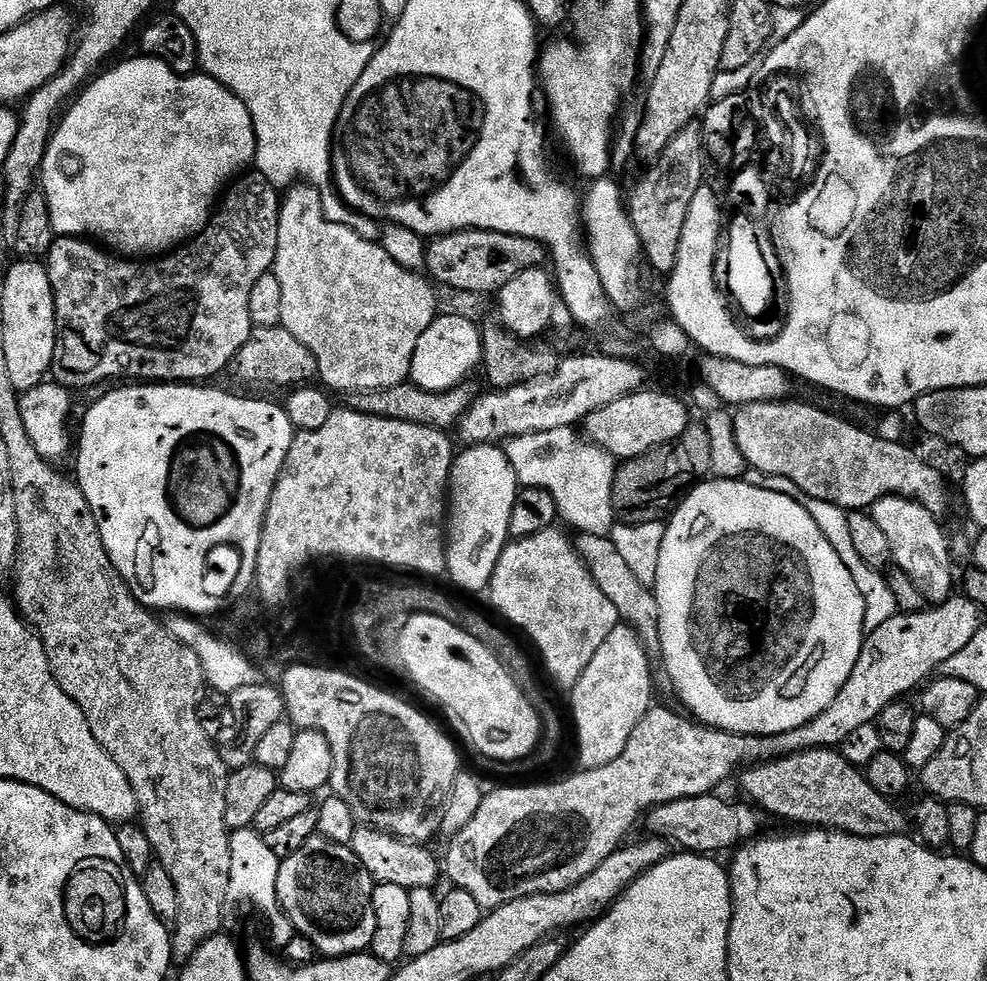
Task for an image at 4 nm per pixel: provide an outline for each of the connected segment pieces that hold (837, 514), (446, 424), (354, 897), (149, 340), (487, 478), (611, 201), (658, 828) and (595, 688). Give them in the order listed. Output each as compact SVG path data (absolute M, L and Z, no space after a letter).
M788 484L786 491L790 498L794 498L798 502L798 506L802 506L802 510L806 510L806 514L810 514L810 518L814 518L814 522L818 522L818 530L822 530L822 534L826 534L826 542L830 542L830 546L834 546L834 550L838 550L838 558L842 558L842 562L846 562L846 570L850 570L850 578L854 578L854 586L858 586L858 594L862 594L865 633L878 630L878 626L890 622L890 618L898 615L900 607L898 602L894 602L894 593L890 591L887 575L881 569L871 568L866 560L857 553L847 522L849 513L830 502L822 502L822 498L810 498L810 494L806 494L806 490L798 490L798 486L793 484Z
M467 380L446 392L422 391L416 384L404 381L398 386L388 387L386 390L373 392L357 392L351 397L350 407L356 412L370 414L392 421L410 422L412 425L424 425L440 431L453 429L461 417L468 412L478 395L478 389Z
M315 835L290 858L281 860L278 870L278 902L280 908L288 916L293 929L306 937L321 957L349 956L355 952L367 952L374 942L374 910L372 909L372 876L360 864L347 844L330 842L328 837Z
M244 174L239 177L223 193L222 199L218 204L218 211L215 213L214 219L203 228L199 234L192 237L187 244L161 255L159 258L149 259L147 262L133 262L128 258L121 258L119 255L113 254L111 251L105 250L99 243L93 242L88 238L78 236L57 236L55 242L50 246L46 257L46 267L48 269L48 277L50 278L50 286L54 290L54 302L56 303L56 349L54 350L54 358L52 359L51 379L57 384L63 384L69 390L77 390L76 388L92 388L95 384L100 384L103 380L116 380L119 376L128 375L132 382L208 382L211 376L216 376L224 367L231 365L235 361L236 356L242 350L242 346L246 346L246 338L250 338L254 327L250 318L250 290L254 290L254 282L258 282L258 278L262 278L262 274L273 271L276 263L276 251L278 250L278 222L280 221L280 201L281 193L267 180L266 177L259 174Z
M473 444L463 450L455 453L446 493L446 572L462 591L480 592L491 585L494 566L510 542L510 510L514 510L518 483L503 447Z
M601 178L587 185L588 193L582 196L582 212L586 223L586 247L602 280L613 309L617 313L639 309L640 288L636 285L636 263L641 263L640 239L628 216L626 196L612 178Z
M709 794L659 804L657 808L647 813L646 824L648 820L649 828L647 831L673 845L681 844L684 847L681 849L688 854L720 854L716 852L724 852L732 847L735 849L761 835L760 809L751 803L743 803L727 804L720 794Z
M621 622L614 630L610 630L610 638L602 642L598 654L586 666L582 678L576 687L571 689L572 696L572 720L576 723L576 744L580 747L581 769L606 766L626 750L626 742L630 742L630 734L634 734L634 726L642 722L649 708L653 707L652 700L652 668L648 662L650 653L640 641L640 635L633 628Z

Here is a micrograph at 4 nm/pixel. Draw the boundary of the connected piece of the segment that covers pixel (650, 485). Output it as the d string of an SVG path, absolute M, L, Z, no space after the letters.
M693 423L674 442L666 442L617 467L612 496L615 515L625 524L645 524L671 517L688 493L709 479L711 471L710 434L703 423Z

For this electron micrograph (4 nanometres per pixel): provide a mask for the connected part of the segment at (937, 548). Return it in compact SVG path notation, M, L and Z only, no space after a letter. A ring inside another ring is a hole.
M884 496L873 504L870 515L878 522L879 529L886 534L891 552L891 563L910 574L910 582L922 590L925 601L935 606L944 604L954 595L952 588L952 545L949 533L940 529L941 521L926 506L916 500L907 500L901 496Z

